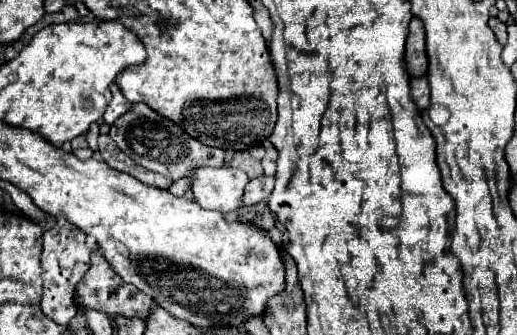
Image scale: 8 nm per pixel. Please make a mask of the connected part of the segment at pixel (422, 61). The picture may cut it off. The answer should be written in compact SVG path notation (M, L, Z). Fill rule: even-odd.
M412 17L410 33L406 39L406 65L412 77L424 77L428 73L428 57L426 57L424 41L426 41L424 25L420 19Z

